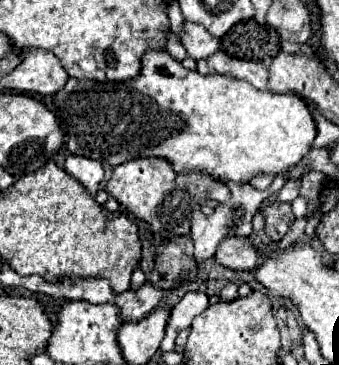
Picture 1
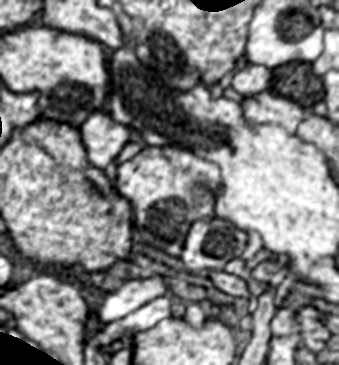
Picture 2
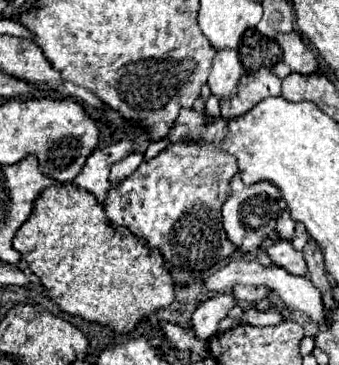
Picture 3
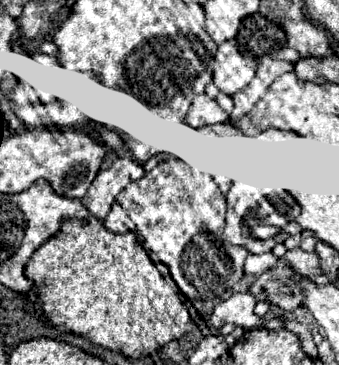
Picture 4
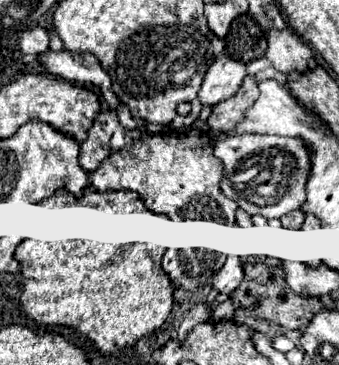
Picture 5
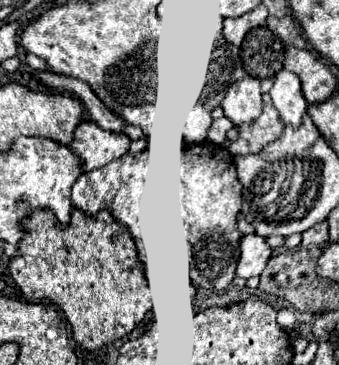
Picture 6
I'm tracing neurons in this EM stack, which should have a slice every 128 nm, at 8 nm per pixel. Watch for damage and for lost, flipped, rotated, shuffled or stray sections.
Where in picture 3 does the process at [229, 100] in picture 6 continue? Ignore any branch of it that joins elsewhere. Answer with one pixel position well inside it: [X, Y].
[225, 77]

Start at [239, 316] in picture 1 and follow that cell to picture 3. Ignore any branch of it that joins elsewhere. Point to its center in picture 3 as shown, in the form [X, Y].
[261, 361]

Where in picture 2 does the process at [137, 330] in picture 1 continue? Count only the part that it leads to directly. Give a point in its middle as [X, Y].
[135, 293]

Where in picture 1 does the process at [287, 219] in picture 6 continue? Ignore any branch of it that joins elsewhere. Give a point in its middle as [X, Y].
[234, 219]

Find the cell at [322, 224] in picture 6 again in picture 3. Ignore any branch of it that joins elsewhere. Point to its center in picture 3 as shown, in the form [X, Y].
[301, 238]

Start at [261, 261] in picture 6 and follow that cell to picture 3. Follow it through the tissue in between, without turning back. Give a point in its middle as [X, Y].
[206, 320]

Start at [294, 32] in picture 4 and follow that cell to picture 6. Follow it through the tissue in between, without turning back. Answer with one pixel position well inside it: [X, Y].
[318, 85]

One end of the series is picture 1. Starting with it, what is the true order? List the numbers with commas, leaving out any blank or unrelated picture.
1, 2, 3, 4, 5, 6

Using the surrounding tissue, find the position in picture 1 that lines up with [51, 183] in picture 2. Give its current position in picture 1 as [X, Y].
[58, 226]

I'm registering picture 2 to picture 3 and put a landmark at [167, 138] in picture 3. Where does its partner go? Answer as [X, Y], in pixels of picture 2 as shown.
[179, 128]

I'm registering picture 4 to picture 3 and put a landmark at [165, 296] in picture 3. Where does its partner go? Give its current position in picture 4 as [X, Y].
[174, 313]

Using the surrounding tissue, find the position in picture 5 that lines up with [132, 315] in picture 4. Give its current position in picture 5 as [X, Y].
[112, 303]

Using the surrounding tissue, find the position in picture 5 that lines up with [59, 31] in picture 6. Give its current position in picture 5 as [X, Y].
[93, 14]

